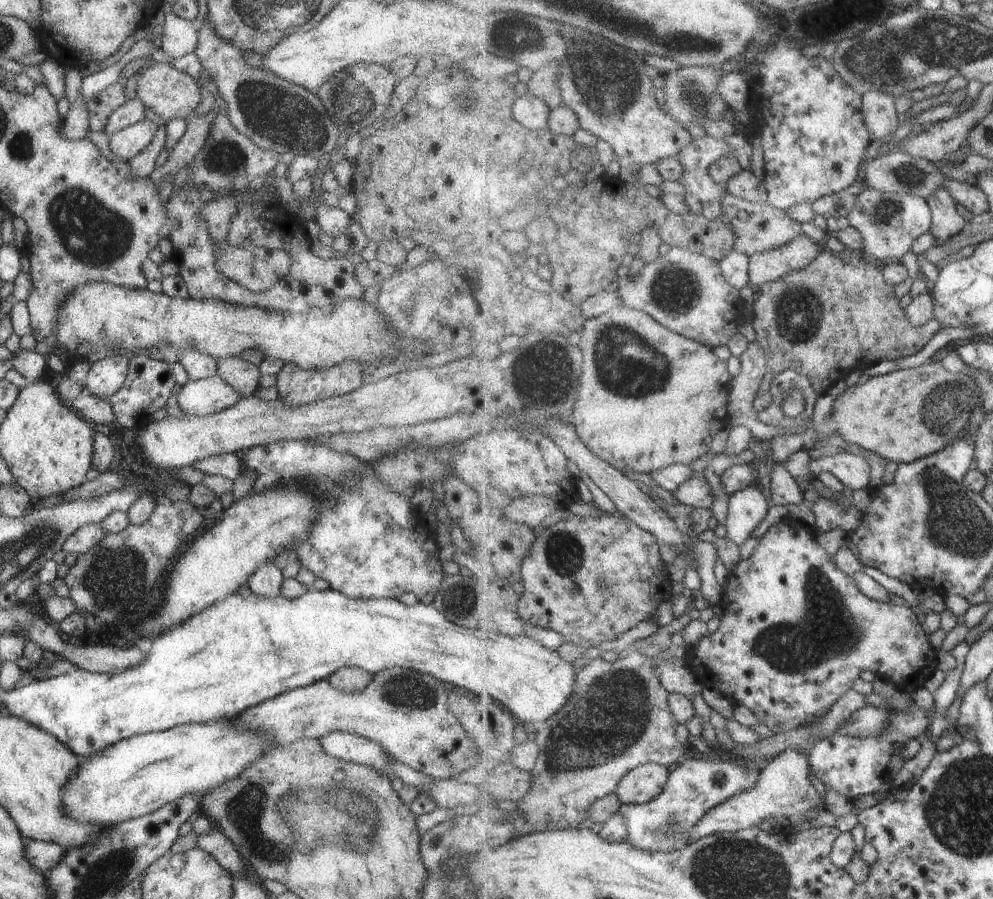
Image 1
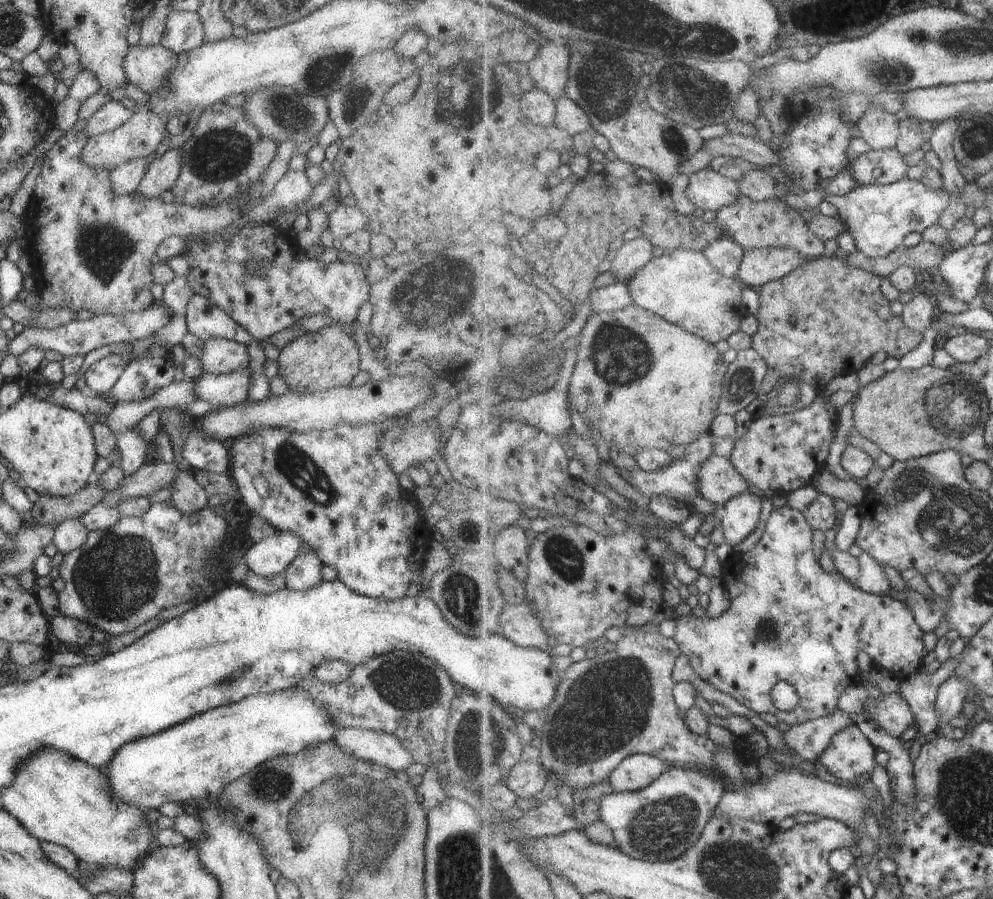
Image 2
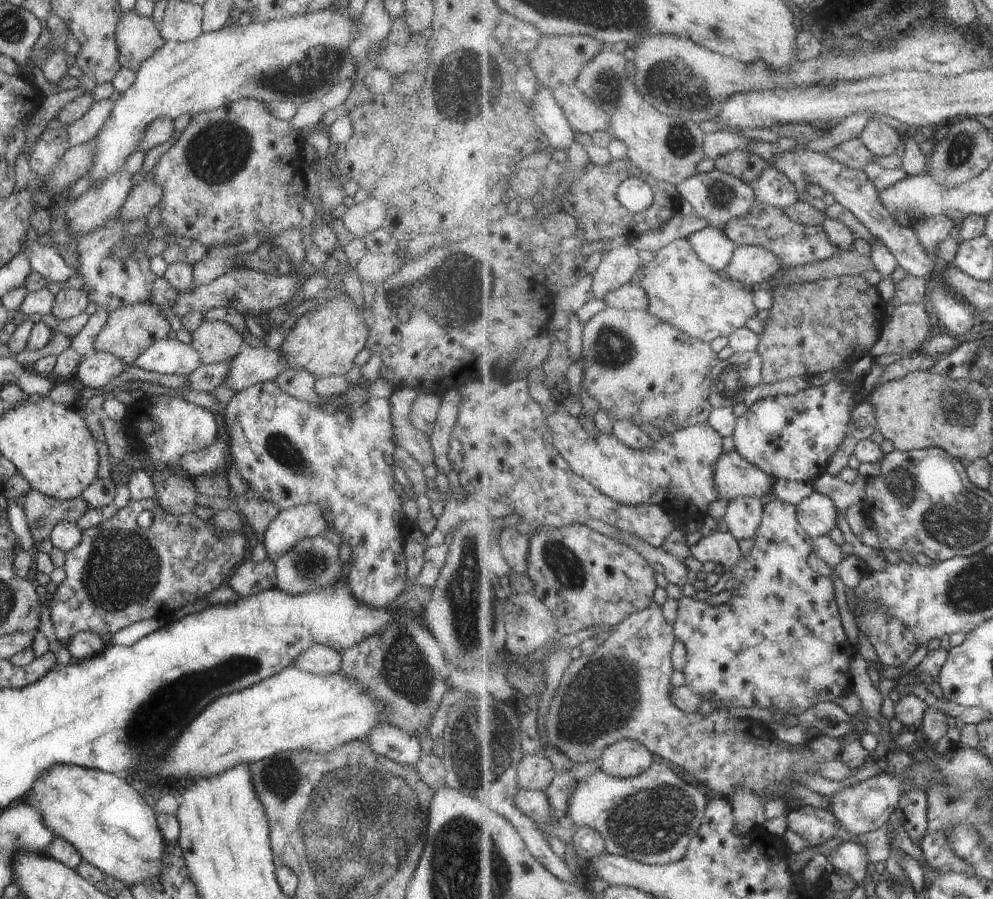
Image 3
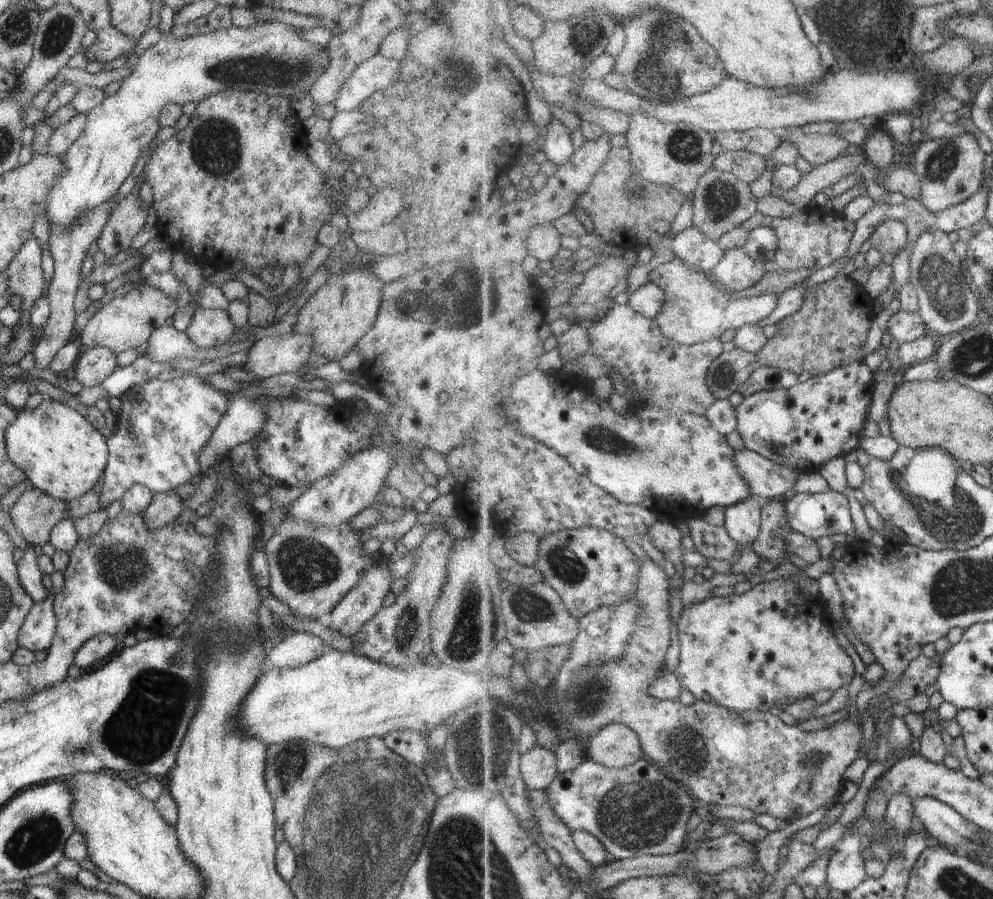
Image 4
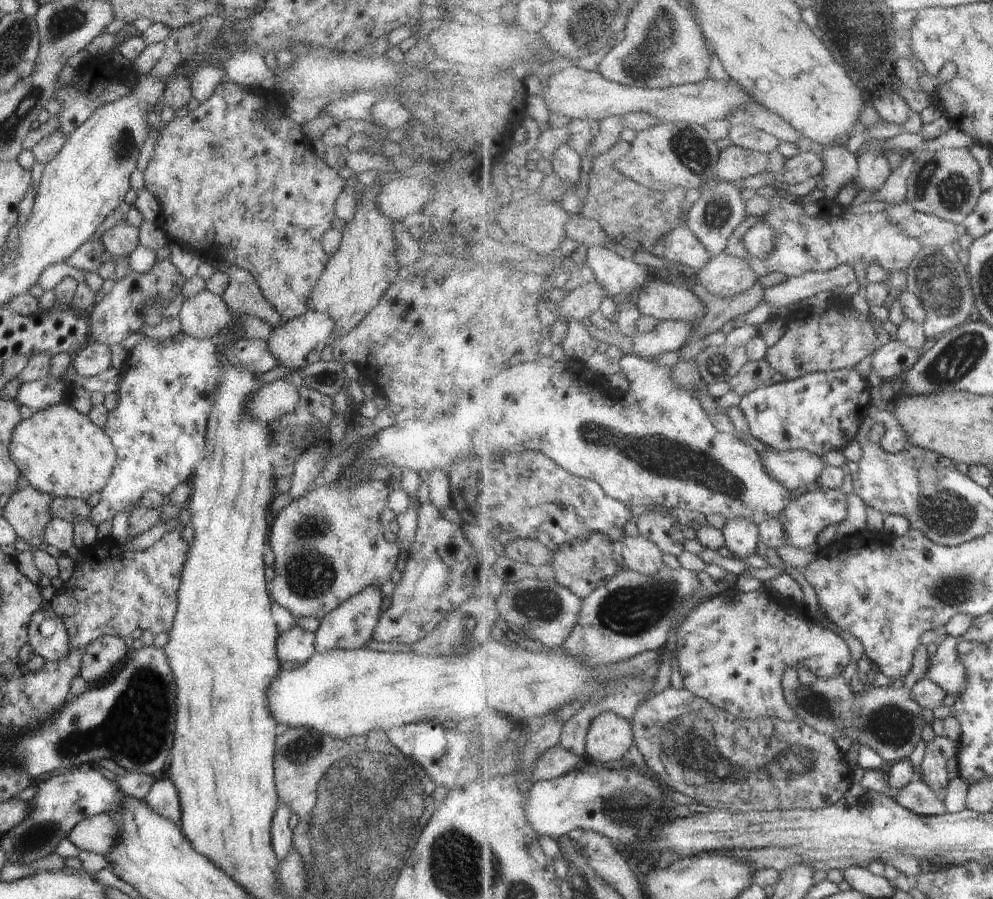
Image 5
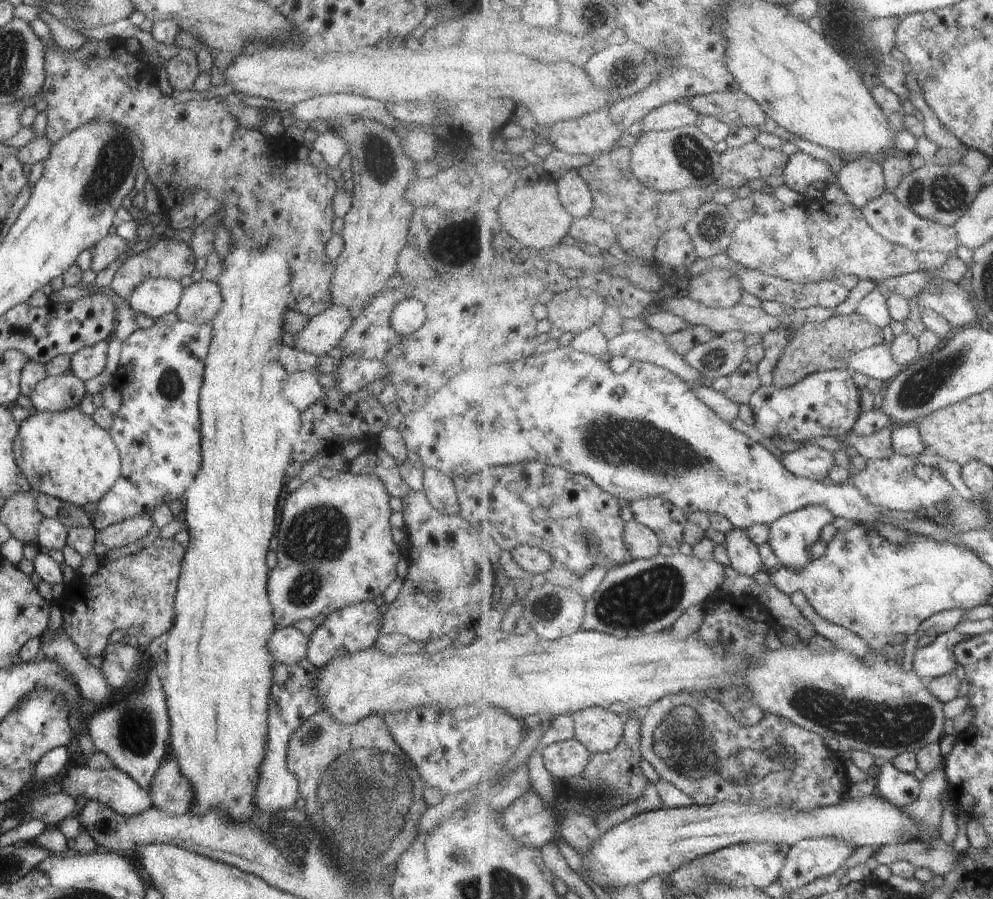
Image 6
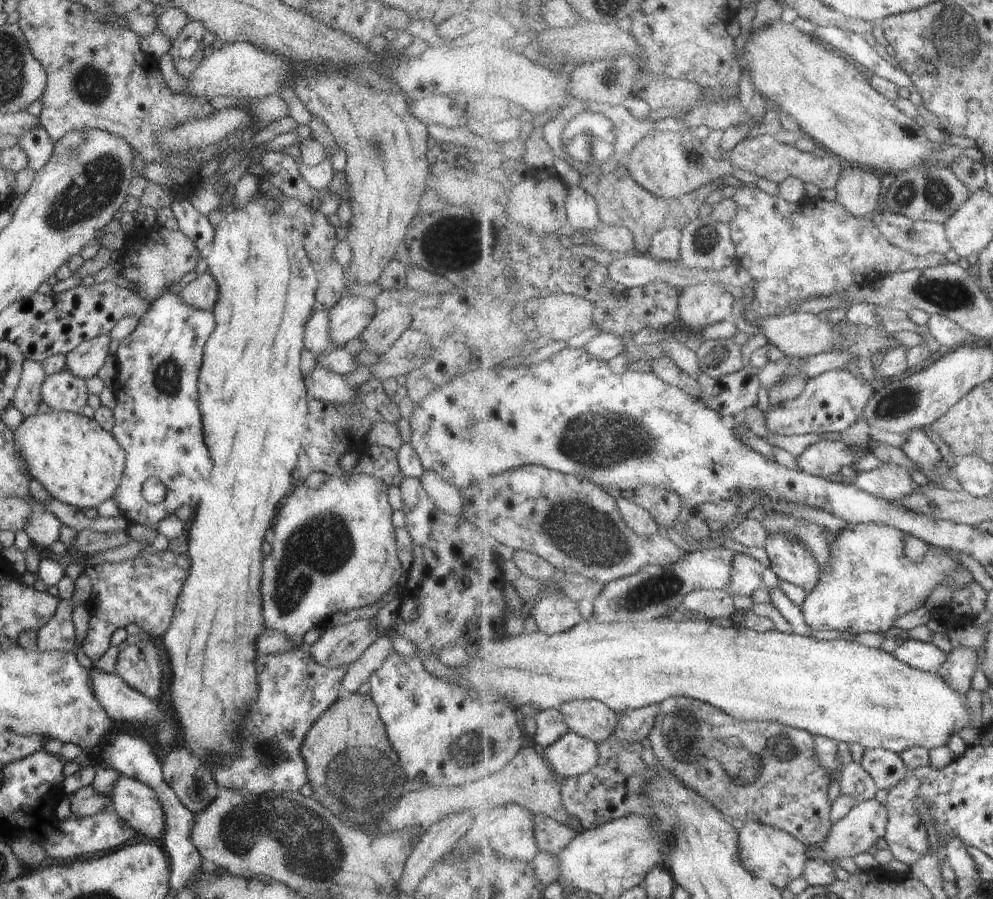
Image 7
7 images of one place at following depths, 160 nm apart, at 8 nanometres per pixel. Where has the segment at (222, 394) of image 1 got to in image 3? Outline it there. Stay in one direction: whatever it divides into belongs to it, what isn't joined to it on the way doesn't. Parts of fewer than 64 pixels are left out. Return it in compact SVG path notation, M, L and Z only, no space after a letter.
M244 346L230 362L220 385L239 392L261 381L273 381L285 369L285 359L280 349Z

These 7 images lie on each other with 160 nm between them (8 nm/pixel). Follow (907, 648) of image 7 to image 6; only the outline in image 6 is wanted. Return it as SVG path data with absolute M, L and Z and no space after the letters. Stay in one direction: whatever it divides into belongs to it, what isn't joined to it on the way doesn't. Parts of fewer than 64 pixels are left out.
M951 629L938 635L926 647L918 648L913 654L913 663L919 676L923 678L939 678L943 675L952 675L960 669L955 656L955 648L960 642L973 636Z

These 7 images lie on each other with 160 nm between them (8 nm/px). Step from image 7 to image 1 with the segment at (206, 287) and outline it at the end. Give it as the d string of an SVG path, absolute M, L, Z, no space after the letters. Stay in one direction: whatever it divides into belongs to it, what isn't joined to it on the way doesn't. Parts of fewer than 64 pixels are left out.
M238 356L215 360L217 376L238 392L239 399L255 395L261 377L257 365L243 362Z

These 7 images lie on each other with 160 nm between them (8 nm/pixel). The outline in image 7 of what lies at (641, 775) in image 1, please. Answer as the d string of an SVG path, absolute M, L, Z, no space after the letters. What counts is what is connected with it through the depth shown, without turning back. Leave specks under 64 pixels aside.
M571 700L559 708L570 731L602 744L616 734L618 717L605 702L599 700Z

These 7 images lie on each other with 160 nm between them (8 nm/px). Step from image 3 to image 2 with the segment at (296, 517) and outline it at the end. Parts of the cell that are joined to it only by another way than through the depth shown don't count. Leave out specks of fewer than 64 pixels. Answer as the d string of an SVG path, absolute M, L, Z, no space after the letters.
M274 528L273 534L255 542L243 554L243 563L256 576L273 576L283 573L303 545L293 532Z

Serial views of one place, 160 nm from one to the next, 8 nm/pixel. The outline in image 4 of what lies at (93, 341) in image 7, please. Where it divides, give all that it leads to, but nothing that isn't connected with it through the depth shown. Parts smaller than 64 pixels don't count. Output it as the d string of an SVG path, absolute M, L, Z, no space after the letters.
M87 347L78 354L69 374L81 387L99 385L117 368L115 357L108 348Z

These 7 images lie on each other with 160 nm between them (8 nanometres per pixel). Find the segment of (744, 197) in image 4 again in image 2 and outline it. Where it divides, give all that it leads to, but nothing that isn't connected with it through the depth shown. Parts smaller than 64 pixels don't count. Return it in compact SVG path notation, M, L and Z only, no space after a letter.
M709 168L689 175L685 194L702 211L717 212L720 208L733 204L742 193L737 181Z

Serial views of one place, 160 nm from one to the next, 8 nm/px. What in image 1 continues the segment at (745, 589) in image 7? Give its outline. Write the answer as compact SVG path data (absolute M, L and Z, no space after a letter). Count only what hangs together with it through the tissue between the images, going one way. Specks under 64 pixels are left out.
M751 484L728 500L726 520L727 538L741 546L753 534L753 530L765 520L771 506L768 498L757 484Z

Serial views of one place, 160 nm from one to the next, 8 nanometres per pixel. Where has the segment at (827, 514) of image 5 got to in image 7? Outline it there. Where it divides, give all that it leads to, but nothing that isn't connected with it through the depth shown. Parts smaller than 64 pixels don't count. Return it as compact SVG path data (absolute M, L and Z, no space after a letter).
M768 534L764 548L770 560L769 568L780 580L802 588L807 595L818 587L822 579L818 561L795 536Z

